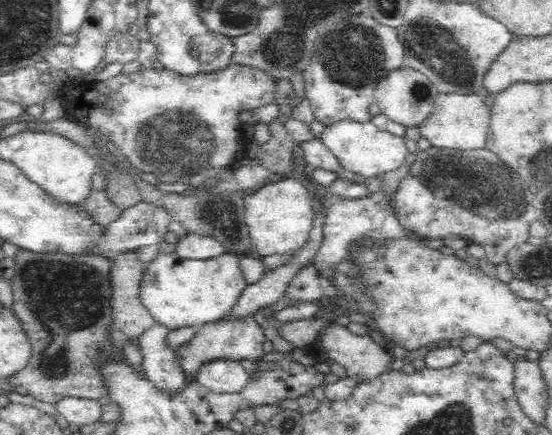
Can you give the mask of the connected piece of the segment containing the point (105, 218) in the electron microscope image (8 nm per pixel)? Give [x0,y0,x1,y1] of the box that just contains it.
[77,189,123,229]

